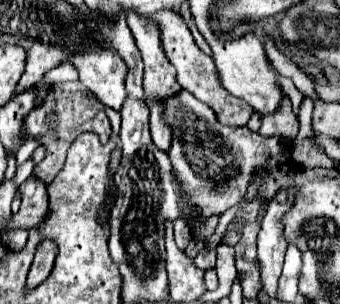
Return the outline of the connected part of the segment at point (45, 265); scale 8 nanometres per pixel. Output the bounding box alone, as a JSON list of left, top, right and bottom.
[28,240,58,288]

